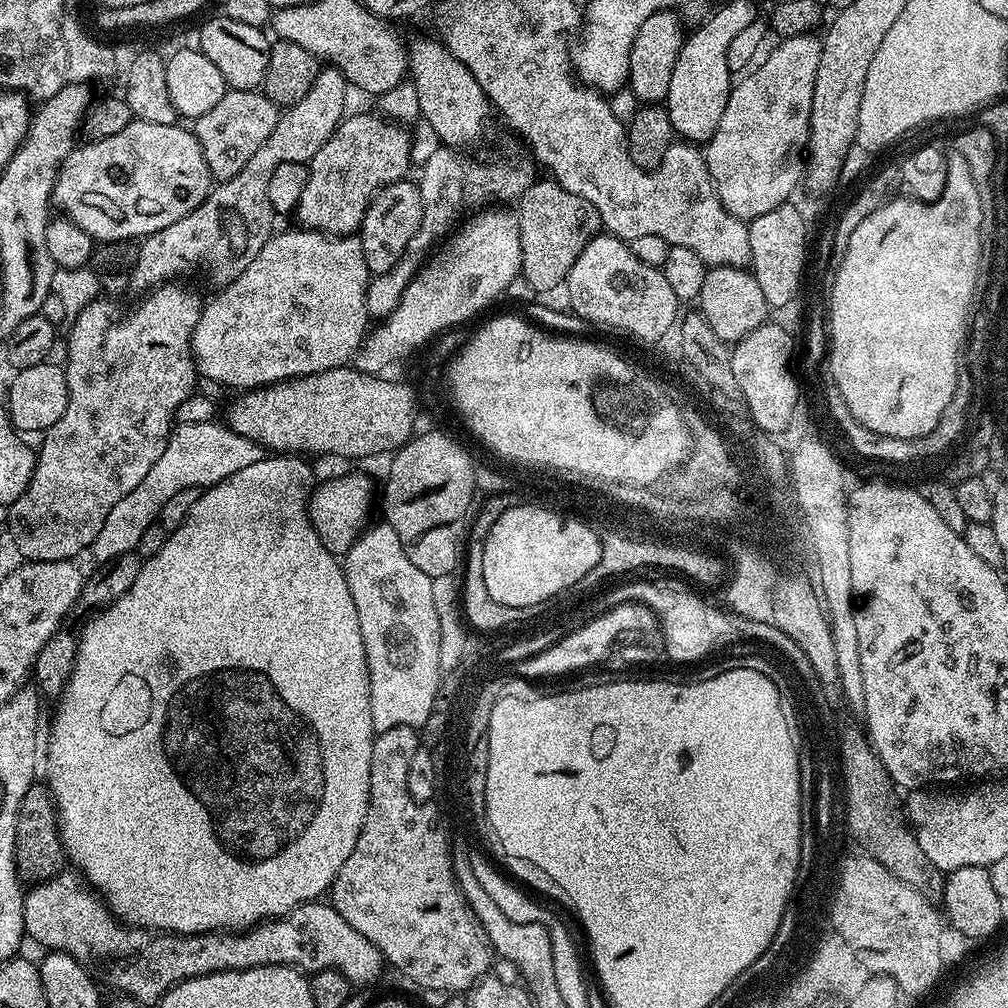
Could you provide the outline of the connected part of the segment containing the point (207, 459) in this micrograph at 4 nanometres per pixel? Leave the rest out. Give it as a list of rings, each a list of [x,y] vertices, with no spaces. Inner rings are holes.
[[[220,422],[210,424],[182,424],[177,423],[168,435],[166,450],[154,467],[114,510],[106,517],[106,523],[102,530],[98,530],[98,538],[94,538],[90,549],[90,556],[96,562],[107,562],[127,556],[137,551],[140,539],[148,532],[148,527],[159,521],[160,512],[178,494],[187,488],[206,489],[213,484],[230,478],[230,474],[238,474],[245,466],[250,466],[262,458],[262,449],[250,438],[238,434],[233,428],[229,428]]]

